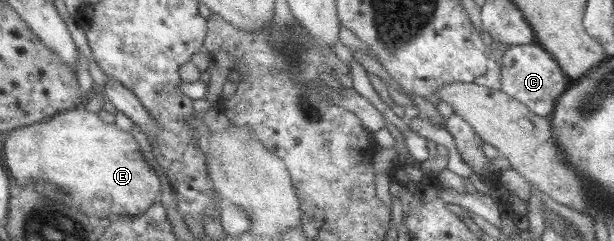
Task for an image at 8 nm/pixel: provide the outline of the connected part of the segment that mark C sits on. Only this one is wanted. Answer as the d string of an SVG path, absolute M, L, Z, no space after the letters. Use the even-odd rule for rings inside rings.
M536 43L513 45L502 54L498 88L529 108L535 115L549 117L559 97L571 80L561 72L557 62Z

